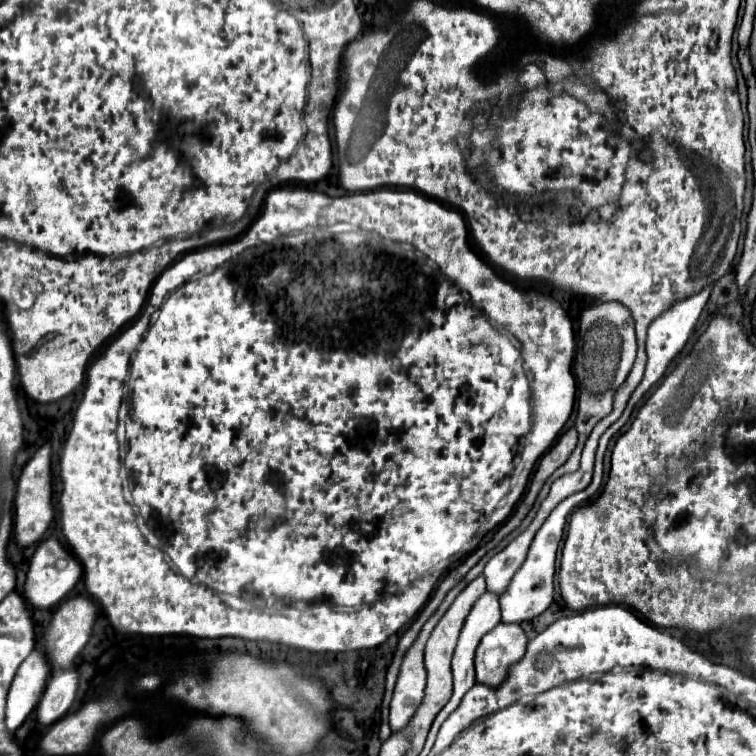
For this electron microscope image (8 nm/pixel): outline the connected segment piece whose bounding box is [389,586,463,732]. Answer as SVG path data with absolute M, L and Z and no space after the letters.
M455 586L455 588L445 596L445 600L443 600L443 604L439 606L439 610L427 620L427 624L423 626L419 638L415 640L415 644L407 650L407 654L405 654L405 658L403 658L401 672L399 672L399 680L397 680L397 686L395 686L395 692L393 692L393 700L391 700L391 714L389 714L389 726L391 726L393 732L403 730L403 728L411 722L411 716L417 712L417 708L419 708L419 704L421 704L421 700L423 700L423 690L425 690L425 680L427 680L427 672L425 672L425 666L423 666L425 642L427 642L427 638L431 636L431 632L433 632L435 624L439 622L439 618L447 612L447 608L451 606L451 602L457 598L457 594L459 594L461 588L463 588L463 586Z

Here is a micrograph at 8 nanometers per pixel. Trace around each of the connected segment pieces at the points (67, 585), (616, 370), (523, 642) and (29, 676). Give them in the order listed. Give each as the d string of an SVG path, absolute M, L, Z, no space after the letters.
M51 536L37 546L31 558L27 580L23 586L23 598L35 610L49 610L73 590L79 578L81 578L81 564L77 562L77 558L67 548L63 548L55 536Z
M605 302L605 304L593 304L583 310L581 314L581 326L579 326L579 336L581 336L581 350L579 350L579 360L577 360L577 384L579 384L579 396L577 396L577 408L579 408L579 420L575 420L575 428L579 432L579 444L573 450L571 458L551 474L551 480L571 474L579 468L579 458L583 444L595 424L611 414L613 410L613 396L617 388L625 382L627 374L631 372L631 366L635 362L637 354L637 342L635 342L635 326L633 318L623 308L619 302Z
M497 624L483 636L475 654L475 680L485 686L501 686L509 668L517 664L527 650L527 636L519 624Z
M33 650L19 666L15 680L11 682L5 706L5 728L9 734L15 734L15 730L37 706L49 680L49 674L51 668L41 650Z

